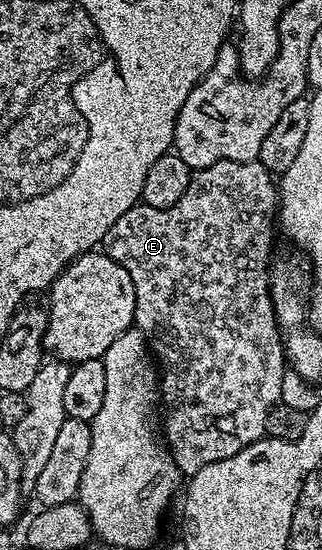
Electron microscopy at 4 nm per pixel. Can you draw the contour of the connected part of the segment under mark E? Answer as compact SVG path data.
M258 159L245 162L232 160L213 162L213 166L200 168L192 175L185 194L181 194L181 198L173 206L154 208L142 202L134 204L132 208L125 210L125 214L121 214L116 221L108 225L101 236L102 251L106 252L109 258L113 258L113 262L125 266L129 278L133 278L135 291L133 324L144 337L150 338L150 351L161 369L161 408L164 408L161 436L171 461L183 474L194 474L213 462L233 458L233 454L245 450L245 446L249 446L253 441L264 439L269 410L280 403L283 394L285 353L281 341L281 329L275 320L269 283L269 265L273 259L271 235L277 232L277 184L271 180L274 180L272 172L264 164L259 163Z

